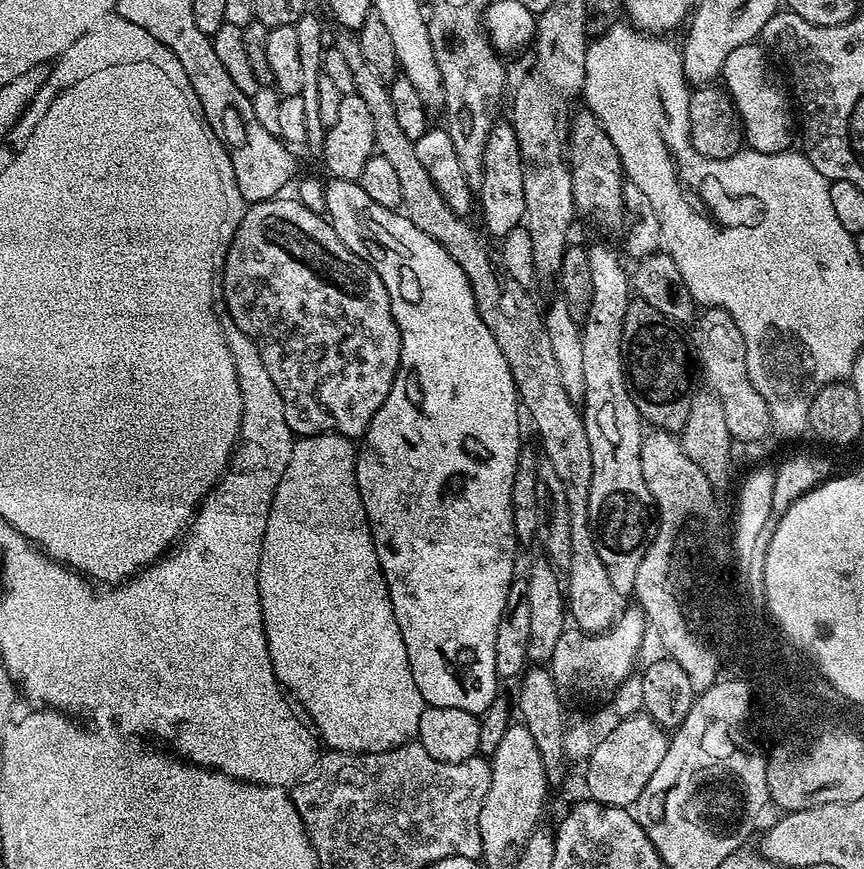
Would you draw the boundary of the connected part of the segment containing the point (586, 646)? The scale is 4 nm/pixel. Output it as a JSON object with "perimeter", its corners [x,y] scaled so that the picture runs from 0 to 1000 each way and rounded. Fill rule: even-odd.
{"perimeter":[[[740,697],[723,699],[716,713],[694,731],[676,727],[666,720],[654,722],[638,753],[635,773],[650,794],[705,804],[718,786],[734,773],[731,763],[745,741],[745,731],[751,731],[751,727],[752,719]]]}

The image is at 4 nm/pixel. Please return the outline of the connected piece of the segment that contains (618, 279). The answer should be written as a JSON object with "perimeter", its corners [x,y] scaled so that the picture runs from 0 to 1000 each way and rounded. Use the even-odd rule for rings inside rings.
{"perimeter":[[[682,280],[679,287],[683,316],[690,327],[690,341],[683,343],[683,357],[671,379],[678,429],[674,478],[688,527],[688,550],[683,555],[683,605],[692,638],[701,656],[706,656],[706,667],[716,681],[727,684],[733,680],[743,638],[748,638],[752,624],[759,618],[762,602],[755,570],[752,564],[748,564],[743,550],[741,514],[748,497],[738,467],[734,467],[734,458],[729,458],[727,433],[722,429],[720,371],[725,371],[729,344],[729,313],[718,300],[719,291],[713,291],[706,282]]]}

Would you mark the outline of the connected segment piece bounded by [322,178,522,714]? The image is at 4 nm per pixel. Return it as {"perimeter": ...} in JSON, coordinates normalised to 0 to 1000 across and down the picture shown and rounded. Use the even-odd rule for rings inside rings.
{"perimeter":[[[388,205],[381,206],[373,216],[375,224],[375,244],[378,252],[384,259],[387,269],[391,269],[391,274],[396,274],[396,278],[400,278],[400,283],[405,283],[405,288],[410,288],[410,292],[414,292],[414,297],[425,299],[431,305],[433,312],[438,315],[438,320],[442,320],[442,325],[447,329],[447,334],[451,338],[451,352],[456,361],[456,371],[461,371],[461,380],[463,381],[463,392],[465,394],[465,407],[463,409],[463,420],[458,427],[456,435],[456,444],[451,444],[451,453],[447,458],[447,463],[438,472],[438,476],[433,476],[433,481],[428,486],[426,496],[419,503],[419,510],[416,512],[412,521],[412,550],[414,564],[418,566],[419,581],[422,582],[424,596],[427,598],[427,608],[432,614],[433,628],[436,631],[438,642],[441,647],[441,655],[446,661],[447,674],[450,675],[451,693],[455,694],[456,711],[459,712],[461,724],[465,727],[465,735],[470,743],[470,753],[473,754],[475,771],[478,772],[480,788],[484,789],[484,795],[488,799],[491,809],[498,814],[524,814],[529,817],[539,817],[550,822],[559,822],[569,810],[569,804],[574,801],[574,787],[576,788],[576,779],[574,777],[574,768],[572,766],[572,734],[576,734],[576,716],[581,711],[581,702],[586,697],[586,688],[590,684],[590,674],[597,658],[597,631],[600,632],[600,623],[595,608],[595,591],[593,590],[593,560],[595,559],[595,541],[600,536],[600,522],[604,514],[602,507],[602,474],[604,479],[604,470],[600,464],[597,455],[597,441],[590,430],[590,421],[586,417],[586,412],[581,407],[581,403],[576,403],[576,394],[572,394],[572,384],[567,384],[567,380],[563,380],[563,371],[558,371],[558,366],[550,354],[547,359],[532,359],[532,354],[523,354],[523,359],[519,359],[519,354],[514,354],[514,359],[495,359],[495,299],[491,299],[491,269],[488,265],[484,265],[484,260],[479,260],[479,255],[475,255],[459,241],[448,239],[447,237],[438,237],[438,232],[433,232],[433,228],[428,228],[428,223],[424,223],[424,219],[419,219],[419,214],[410,207],[391,207]]]}

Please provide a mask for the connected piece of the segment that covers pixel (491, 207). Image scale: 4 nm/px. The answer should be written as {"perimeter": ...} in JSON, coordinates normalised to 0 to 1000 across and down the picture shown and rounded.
{"perimeter":[[[574,142],[567,150],[567,159],[563,159],[560,214],[553,222],[553,239],[560,243],[560,258],[565,261],[566,273],[582,274],[586,269],[590,269],[590,265],[603,261],[606,251],[604,177],[591,142]]]}

